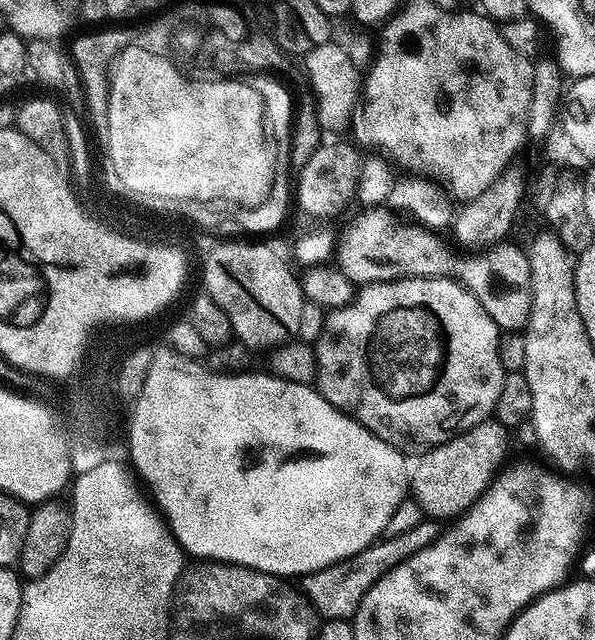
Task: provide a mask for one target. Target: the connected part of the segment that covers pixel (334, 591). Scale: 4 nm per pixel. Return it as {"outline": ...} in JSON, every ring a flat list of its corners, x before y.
{"outline":[[425,517,418,525,414,525,414,529,406,529,406,533,381,537,366,549,354,553,354,557,343,559,326,569,318,569,303,576,299,580,299,590,304,599,312,604,312,610,317,616,324,615,325,620,351,620,362,597,366,595,376,578,384,575,394,565,414,557,414,553,426,549,426,545,433,543,440,534,442,534,441,524,431,517]]}

